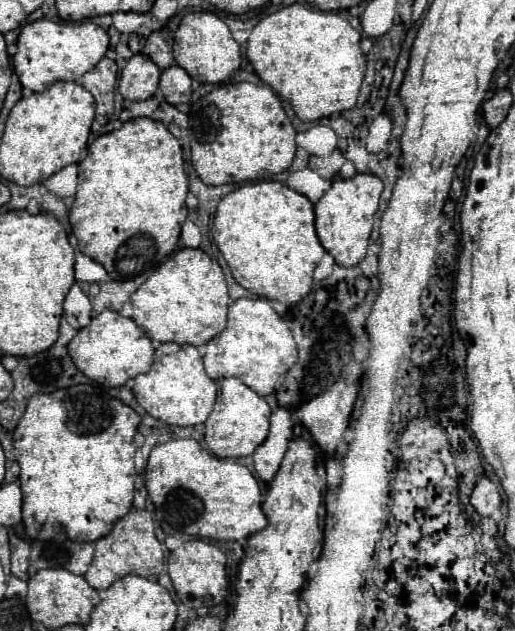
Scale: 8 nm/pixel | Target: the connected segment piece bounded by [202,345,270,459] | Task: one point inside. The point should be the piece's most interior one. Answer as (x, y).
(240, 420)

